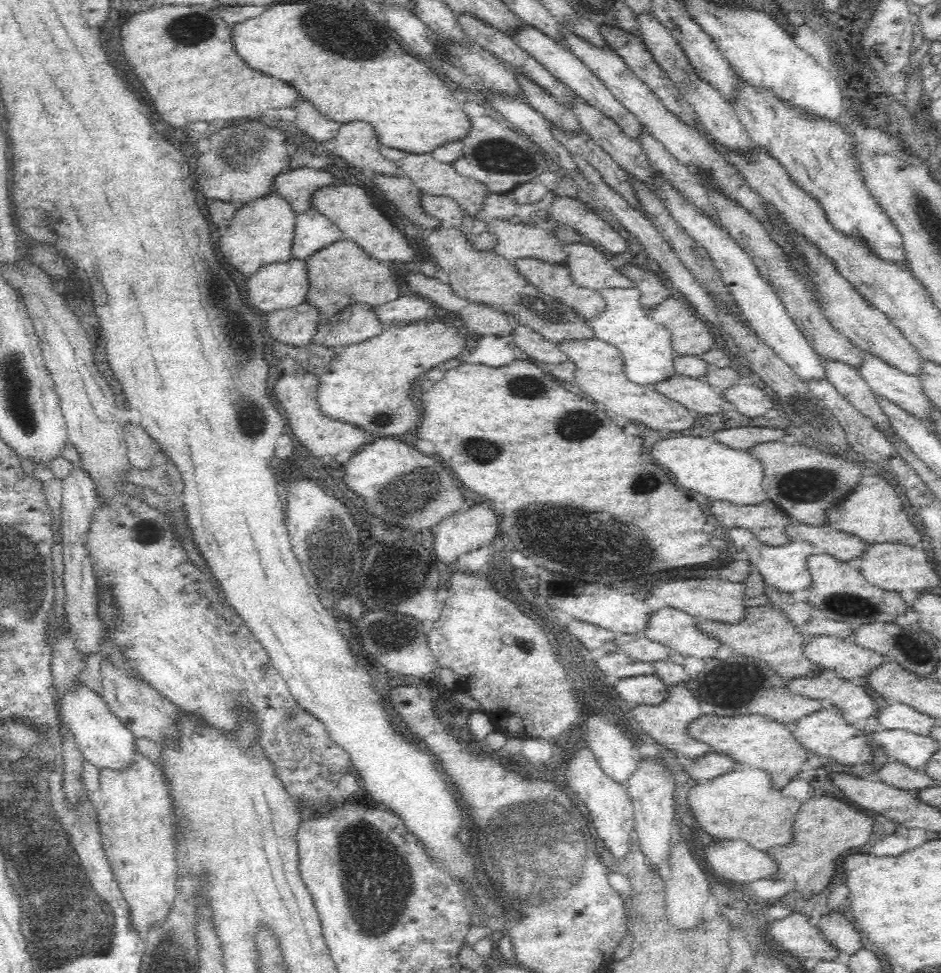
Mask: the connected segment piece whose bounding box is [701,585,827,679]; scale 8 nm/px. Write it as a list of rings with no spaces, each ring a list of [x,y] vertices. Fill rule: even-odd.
[[[770,585],[766,588],[765,595],[769,598],[770,604],[750,606],[747,608],[746,616],[742,622],[701,621],[702,628],[717,636],[732,649],[740,649],[742,653],[750,657],[768,661],[768,664],[776,668],[776,671],[782,673],[782,676],[786,678],[822,675],[827,668],[814,663],[806,655],[806,644],[810,637],[801,630],[803,624],[814,619],[815,605],[809,600],[796,602],[792,592],[780,591],[778,587]]]

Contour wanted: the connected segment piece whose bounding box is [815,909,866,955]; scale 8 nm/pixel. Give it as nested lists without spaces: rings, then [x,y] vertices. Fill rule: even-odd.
[[[842,910],[829,911],[815,920],[826,937],[849,955],[866,945],[862,944],[862,934],[856,924],[852,924],[850,916]]]

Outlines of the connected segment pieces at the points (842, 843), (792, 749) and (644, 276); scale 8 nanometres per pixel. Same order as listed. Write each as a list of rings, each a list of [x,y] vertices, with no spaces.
[[[813,793],[802,804],[794,831],[797,832],[796,844],[768,849],[780,861],[780,870],[774,879],[796,880],[796,889],[812,887],[817,893],[830,886],[832,878],[838,876],[838,862],[852,854],[852,850],[871,845],[870,836],[874,833],[876,818],[864,813],[864,809],[852,804],[848,798],[830,793]]]
[[[758,713],[740,716],[704,715],[690,723],[689,733],[712,746],[710,754],[695,759],[692,768],[686,769],[688,774],[698,780],[712,780],[728,772],[756,767],[768,771],[772,775],[772,786],[781,790],[802,772],[802,765],[809,761],[812,753],[794,735],[792,726]]]
[[[639,261],[629,265],[624,266],[621,272],[628,276],[629,279],[634,281],[636,287],[642,291],[642,305],[646,308],[654,309],[658,304],[662,304],[664,300],[668,300],[672,294],[672,288],[668,288],[660,274],[656,274],[654,270],[650,268],[645,268],[639,264]]]

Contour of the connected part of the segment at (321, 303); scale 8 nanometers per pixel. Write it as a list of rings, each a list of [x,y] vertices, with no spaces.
[[[342,238],[307,258],[306,265],[310,276],[306,301],[322,311],[322,322],[314,341],[340,346],[372,338],[385,329],[386,324],[382,324],[374,308],[398,298],[404,282],[391,261],[374,258],[354,240]]]

